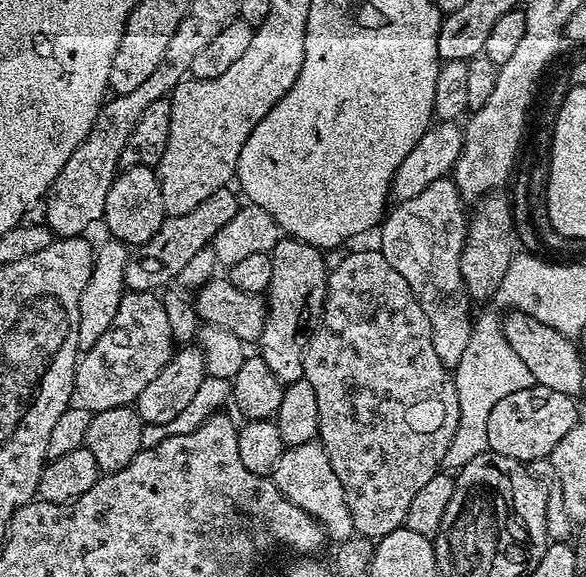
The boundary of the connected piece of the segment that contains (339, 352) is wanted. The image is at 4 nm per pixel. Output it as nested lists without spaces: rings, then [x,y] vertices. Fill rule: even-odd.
[[[380,248],[361,249],[358,253],[345,253],[339,264],[329,270],[329,286],[325,296],[325,310],[321,322],[313,330],[309,346],[305,349],[303,359],[305,368],[304,380],[311,383],[315,391],[315,399],[319,403],[319,440],[327,451],[327,459],[331,459],[331,467],[335,467],[335,475],[339,475],[339,483],[343,483],[343,495],[347,495],[347,511],[351,511],[351,523],[354,530],[362,537],[380,539],[391,531],[402,528],[407,515],[407,507],[411,507],[411,499],[421,490],[433,476],[442,472],[444,455],[455,441],[455,431],[459,425],[459,397],[456,394],[456,383],[450,366],[444,365],[435,352],[435,343],[431,343],[431,323],[427,323],[427,315],[423,315],[423,307],[419,307],[419,299],[407,287],[407,279],[387,263]]]

